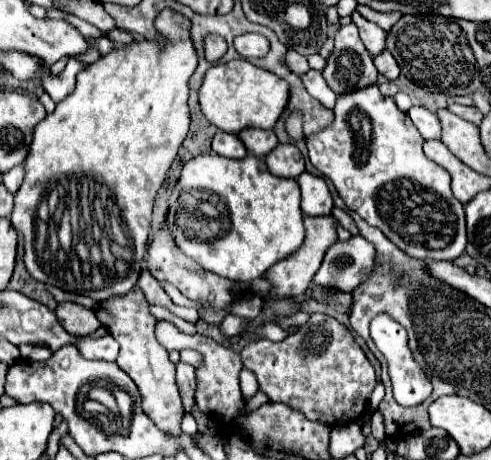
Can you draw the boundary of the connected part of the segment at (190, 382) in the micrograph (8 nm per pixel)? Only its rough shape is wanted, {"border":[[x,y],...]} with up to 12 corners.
{"border":[[186,362],[176,364],[184,410],[190,412],[196,392],[196,368]]}

